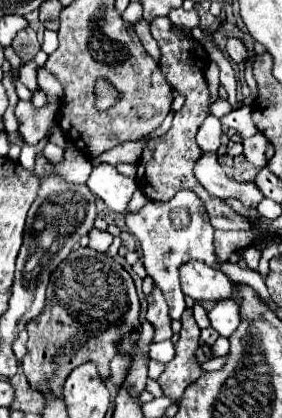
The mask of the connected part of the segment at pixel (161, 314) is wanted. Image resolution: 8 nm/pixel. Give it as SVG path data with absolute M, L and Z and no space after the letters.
M153 288L153 292L147 296L149 308L147 308L147 320L157 328L155 330L155 342L159 340L167 340L173 336L171 332L171 320L167 314L167 302L163 292L159 292L159 288Z

